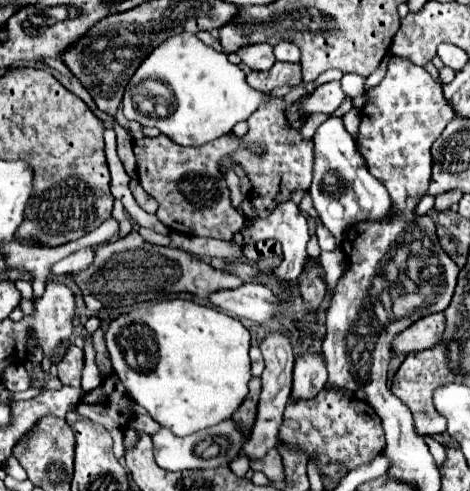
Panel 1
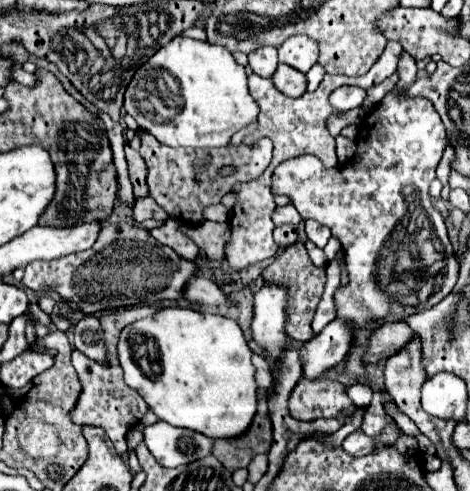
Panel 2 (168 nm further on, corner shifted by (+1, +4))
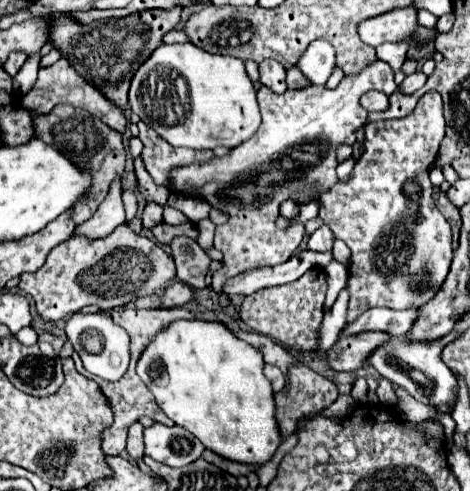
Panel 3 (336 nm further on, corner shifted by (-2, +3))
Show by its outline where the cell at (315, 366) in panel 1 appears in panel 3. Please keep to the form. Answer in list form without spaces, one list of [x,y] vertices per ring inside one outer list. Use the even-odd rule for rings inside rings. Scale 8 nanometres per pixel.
[[[376,307],[364,311],[356,321],[346,323],[342,335],[358,335],[362,331],[384,331],[396,337],[404,337],[414,319],[416,311],[394,311],[386,307]]]

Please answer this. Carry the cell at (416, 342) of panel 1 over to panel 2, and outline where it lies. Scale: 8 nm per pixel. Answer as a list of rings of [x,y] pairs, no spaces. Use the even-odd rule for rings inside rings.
[[[403,322],[379,326],[367,340],[367,350],[363,354],[363,362],[365,364],[375,364],[383,358],[389,358],[399,348],[403,348],[413,338],[413,334],[415,332]]]

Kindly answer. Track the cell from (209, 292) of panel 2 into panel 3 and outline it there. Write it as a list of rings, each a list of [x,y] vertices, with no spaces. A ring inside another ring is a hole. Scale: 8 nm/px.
[[[174,281],[170,287],[166,287],[166,291],[162,295],[164,307],[182,307],[190,301],[194,301],[194,289],[190,289],[182,281]]]

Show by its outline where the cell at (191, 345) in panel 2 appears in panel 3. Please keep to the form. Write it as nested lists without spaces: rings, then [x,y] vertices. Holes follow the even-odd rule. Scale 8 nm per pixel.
[[[180,319],[164,327],[142,351],[136,373],[154,395],[158,407],[180,427],[198,437],[206,449],[238,463],[266,463],[280,445],[278,423],[274,419],[274,393],[262,373],[264,359],[246,341],[238,339],[224,323],[204,319]]]

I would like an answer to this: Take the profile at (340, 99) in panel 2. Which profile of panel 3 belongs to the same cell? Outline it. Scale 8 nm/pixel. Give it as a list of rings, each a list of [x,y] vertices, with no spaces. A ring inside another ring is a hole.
[[[366,91],[360,97],[360,105],[366,111],[384,111],[386,109],[386,101],[388,101],[388,95],[382,95],[380,91]]]

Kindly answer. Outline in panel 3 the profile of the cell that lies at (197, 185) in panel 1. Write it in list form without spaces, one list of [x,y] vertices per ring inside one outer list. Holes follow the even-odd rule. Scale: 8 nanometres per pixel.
[[[138,123],[140,129],[140,141],[144,143],[144,151],[142,151],[142,159],[146,163],[146,169],[150,173],[150,177],[162,185],[168,187],[170,183],[170,171],[174,167],[184,167],[190,163],[196,163],[196,151],[194,149],[174,149],[170,147],[152,127],[148,127],[146,123]]]

